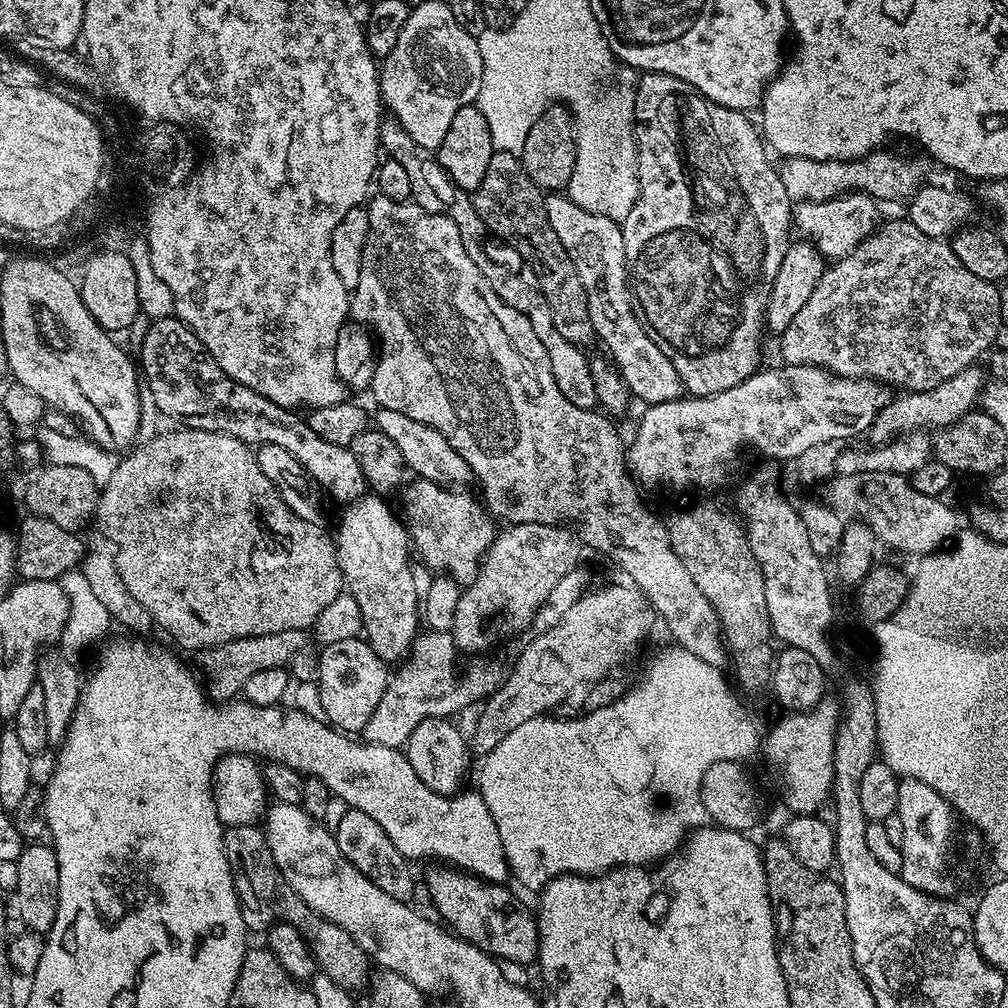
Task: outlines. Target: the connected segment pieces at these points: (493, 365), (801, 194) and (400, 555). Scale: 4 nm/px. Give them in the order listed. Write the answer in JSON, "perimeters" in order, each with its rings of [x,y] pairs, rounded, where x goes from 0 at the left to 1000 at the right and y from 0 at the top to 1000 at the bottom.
{"perimeters":[[[[376,192],[370,193],[364,199],[363,205],[367,216],[367,228],[359,252],[359,272],[355,276],[355,284],[348,287],[347,290],[347,313],[354,322],[364,323],[371,327],[372,336],[375,338],[375,352],[372,354],[372,365],[367,382],[367,389],[375,399],[373,401],[377,405],[403,411],[404,414],[423,420],[431,427],[435,427],[465,460],[465,466],[471,479],[476,479],[476,484],[480,487],[478,499],[493,517],[500,516],[499,518],[504,520],[554,520],[560,522],[575,520],[573,528],[578,539],[582,543],[584,540],[591,548],[600,548],[624,571],[620,572],[642,591],[648,608],[654,614],[655,611],[659,614],[664,629],[671,634],[668,636],[674,642],[685,645],[685,649],[696,653],[696,657],[717,664],[723,658],[724,652],[721,643],[718,642],[718,633],[714,630],[712,609],[708,605],[708,601],[704,601],[700,589],[696,589],[696,585],[692,585],[692,581],[688,579],[688,573],[685,573],[685,565],[681,565],[677,554],[673,554],[673,550],[667,545],[662,519],[658,515],[654,516],[635,497],[634,486],[636,487],[636,485],[633,483],[632,477],[628,476],[626,471],[621,470],[620,438],[615,438],[610,423],[603,418],[606,416],[598,408],[569,403],[569,399],[565,399],[565,395],[562,395],[558,391],[558,387],[554,387],[554,379],[550,379],[550,371],[546,367],[546,355],[542,351],[542,343],[538,343],[538,339],[534,339],[534,331],[530,331],[530,323],[526,323],[524,316],[514,308],[510,308],[510,304],[502,304],[502,300],[498,300],[498,296],[486,284],[486,280],[482,280],[478,268],[466,256],[464,243],[458,236],[454,224],[450,224],[450,220],[446,220],[446,216],[419,208],[419,204],[415,204],[412,200],[398,200]]],[[[878,149],[864,151],[852,159],[801,159],[787,155],[777,160],[778,167],[773,168],[776,181],[787,199],[820,198],[842,188],[860,188],[866,195],[881,194],[888,188],[889,179],[909,179],[913,171],[903,160],[888,159]]],[[[362,490],[344,501],[345,509],[337,516],[337,525],[331,528],[333,553],[337,565],[341,568],[343,587],[355,597],[358,605],[360,630],[365,640],[377,650],[382,657],[397,657],[404,652],[415,630],[415,587],[413,591],[413,575],[409,572],[409,560],[405,557],[405,527],[396,515],[385,509],[385,504],[376,491]]]]}

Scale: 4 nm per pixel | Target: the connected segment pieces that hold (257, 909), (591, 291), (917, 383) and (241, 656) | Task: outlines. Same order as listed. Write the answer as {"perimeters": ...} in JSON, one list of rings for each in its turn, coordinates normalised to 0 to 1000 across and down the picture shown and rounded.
{"perimeters":[[[[254,817],[223,820],[222,846],[230,864],[230,874],[234,880],[234,889],[238,892],[242,916],[247,922],[254,921],[257,917],[266,919],[271,914],[291,917],[302,926],[316,963],[323,965],[332,976],[354,982],[353,980],[360,981],[366,975],[367,953],[363,945],[351,935],[351,931],[347,931],[347,927],[343,927],[343,923],[339,923],[339,919],[328,917],[326,913],[315,915],[313,906],[306,902],[304,895],[300,895],[296,887],[292,887],[292,883],[280,871],[272,855],[272,847],[268,847],[262,826]]],[[[556,190],[545,191],[540,203],[546,224],[557,246],[566,256],[581,289],[586,322],[589,323],[591,334],[603,345],[604,354],[615,367],[624,390],[642,402],[674,396],[678,381],[668,361],[646,339],[639,338],[638,318],[628,304],[629,295],[623,280],[623,266],[620,264],[618,225],[604,214],[578,208]]],[[[894,216],[894,218],[885,218],[882,222],[874,221],[867,231],[859,235],[845,251],[830,257],[824,264],[818,265],[808,290],[797,301],[796,308],[788,313],[783,325],[773,334],[774,349],[778,352],[776,355],[778,361],[808,361],[812,365],[820,365],[822,369],[828,369],[831,373],[864,375],[874,379],[884,379],[886,382],[894,381],[893,385],[902,389],[913,389],[931,383],[938,375],[946,375],[950,367],[965,364],[989,340],[987,337],[992,324],[994,324],[992,286],[968,275],[967,272],[962,272],[962,268],[958,268],[958,264],[950,260],[950,252],[946,252],[943,241],[923,236],[923,232],[917,232],[911,228],[911,225],[905,223],[902,217]]],[[[296,623],[288,625],[276,625],[267,631],[245,631],[244,633],[236,633],[229,635],[223,639],[213,639],[210,643],[203,643],[197,648],[198,659],[202,662],[202,667],[206,670],[206,679],[204,675],[204,687],[211,695],[222,696],[227,692],[233,691],[236,687],[236,681],[241,680],[244,673],[248,673],[248,669],[252,669],[256,665],[264,665],[267,661],[285,660],[285,655],[289,651],[294,651],[298,647],[298,642],[302,639],[303,628]]]]}

